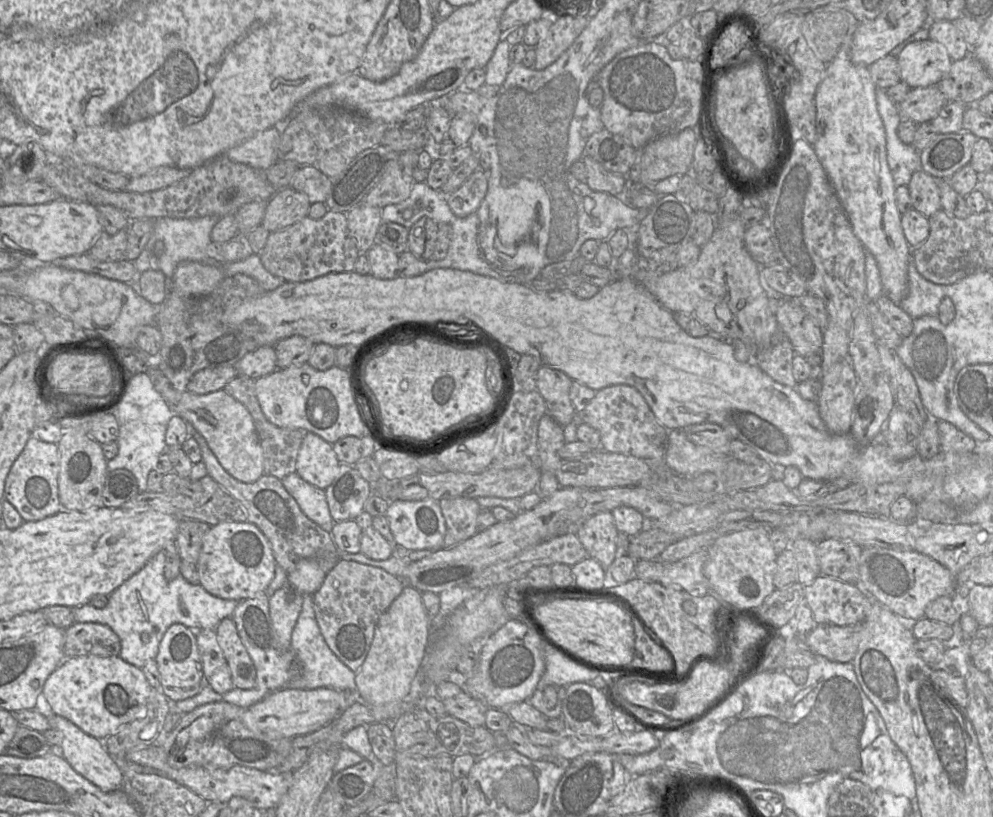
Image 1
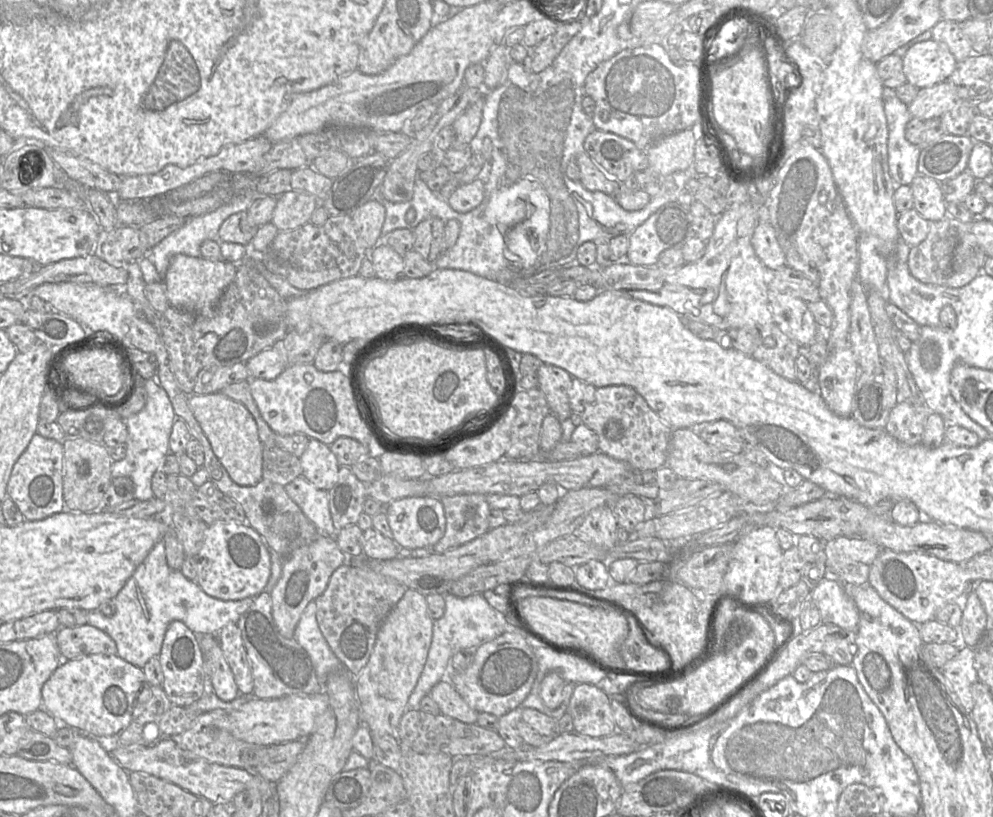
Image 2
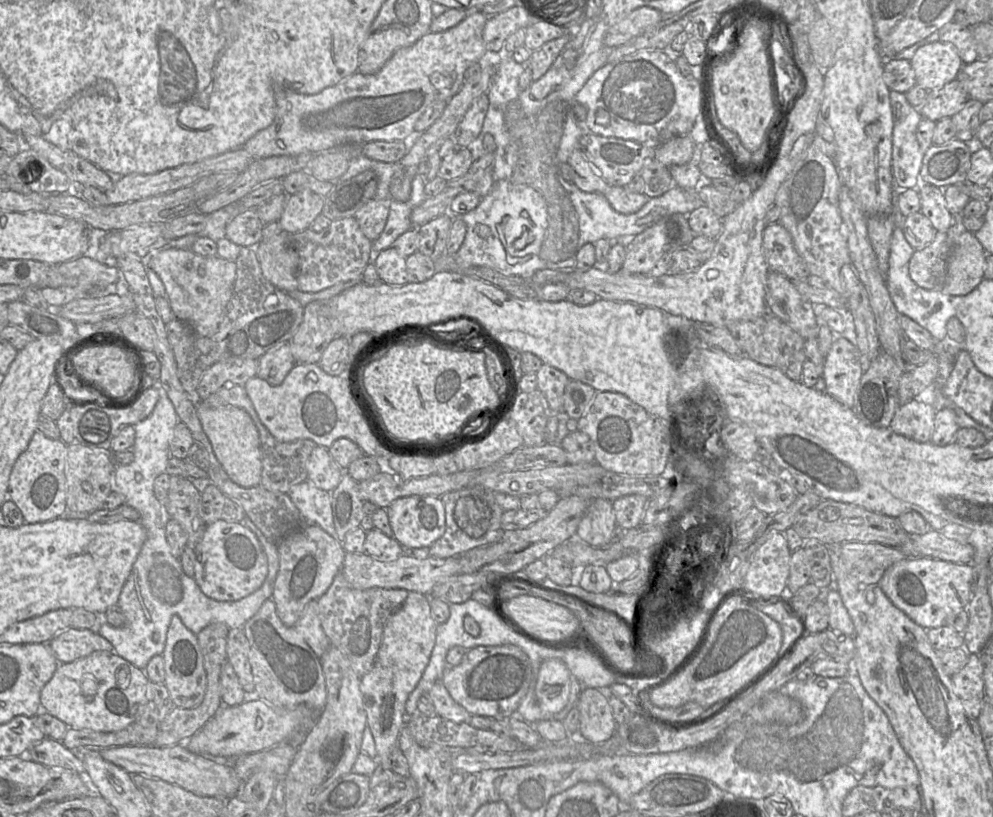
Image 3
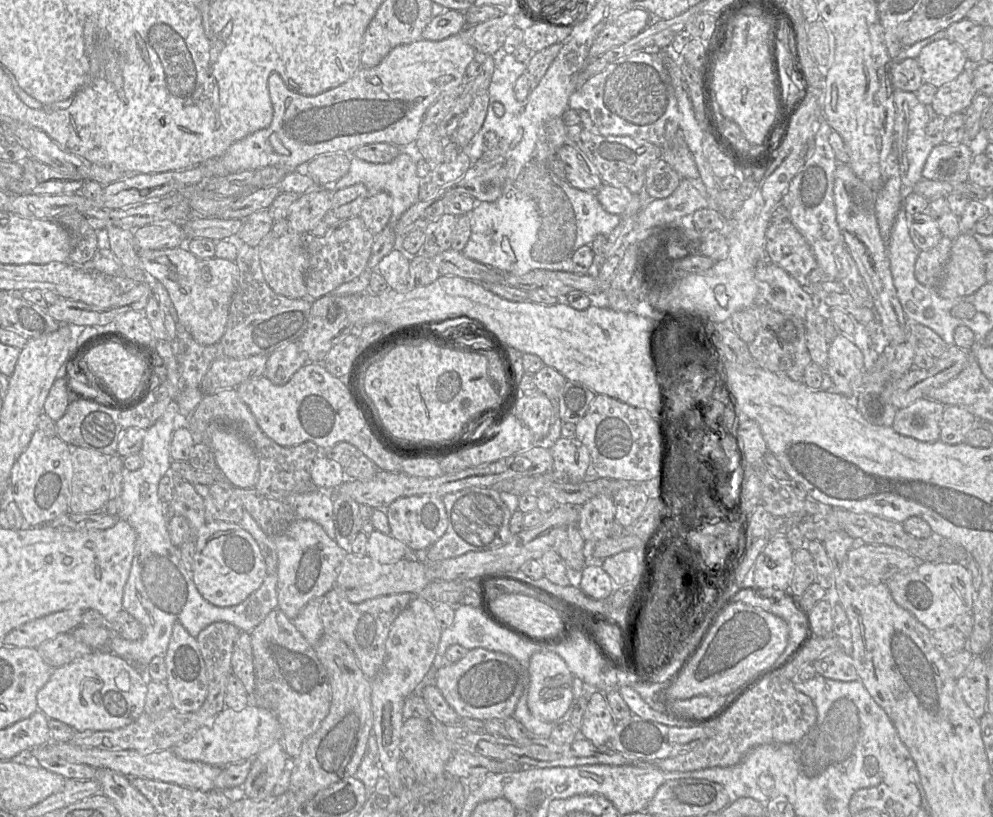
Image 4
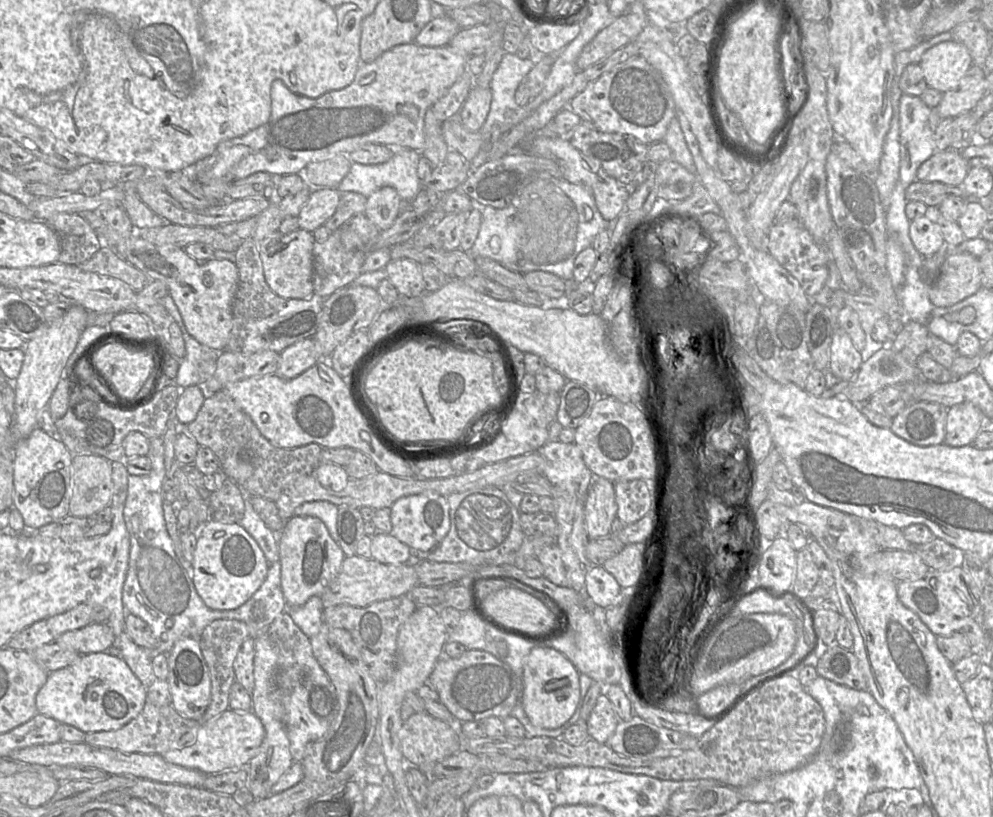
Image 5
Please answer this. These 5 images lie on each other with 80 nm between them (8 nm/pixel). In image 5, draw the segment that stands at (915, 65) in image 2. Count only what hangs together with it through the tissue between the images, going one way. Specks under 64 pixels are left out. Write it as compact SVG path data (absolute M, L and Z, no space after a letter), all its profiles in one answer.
M944 41L928 49L919 62L928 87L941 93L954 89L973 65L968 49L956 41Z

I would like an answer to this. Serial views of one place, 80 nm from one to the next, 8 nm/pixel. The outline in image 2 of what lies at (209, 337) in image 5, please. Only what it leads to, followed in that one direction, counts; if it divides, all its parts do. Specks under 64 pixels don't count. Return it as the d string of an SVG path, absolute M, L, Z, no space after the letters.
M184 254L173 256L163 278L169 305L199 316L209 316L235 278L236 269L236 264L222 259L209 260Z

